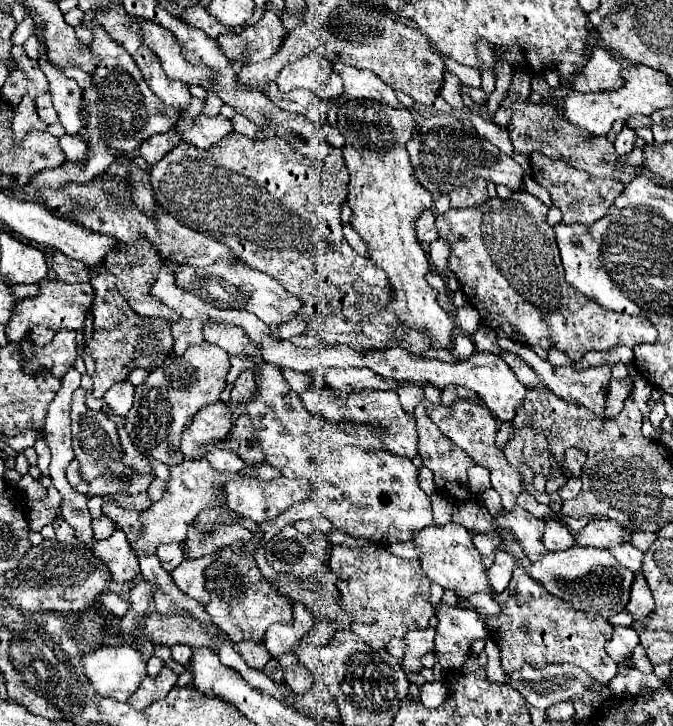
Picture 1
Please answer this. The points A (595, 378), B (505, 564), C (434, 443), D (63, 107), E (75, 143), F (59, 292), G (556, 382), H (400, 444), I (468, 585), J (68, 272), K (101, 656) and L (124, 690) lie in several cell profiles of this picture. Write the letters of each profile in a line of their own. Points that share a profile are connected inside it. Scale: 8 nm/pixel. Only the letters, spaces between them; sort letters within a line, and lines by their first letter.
A G
B
C
D
E
F
H
I
J
K L

